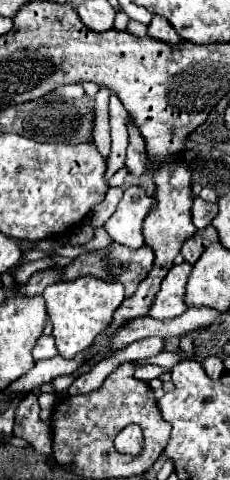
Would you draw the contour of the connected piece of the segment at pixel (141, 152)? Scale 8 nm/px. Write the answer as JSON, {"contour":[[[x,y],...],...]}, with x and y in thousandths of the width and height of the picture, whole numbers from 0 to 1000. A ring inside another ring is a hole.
{"contour":[[[552,256],[552,273],[561,273],[561,306],[552,306],[552,331],[543,344],[570,360],[587,360],[596,369],[622,360],[630,352],[630,335],[639,335],[639,315],[630,315],[630,294],[604,277],[604,269],[587,265],[587,256]]]}

